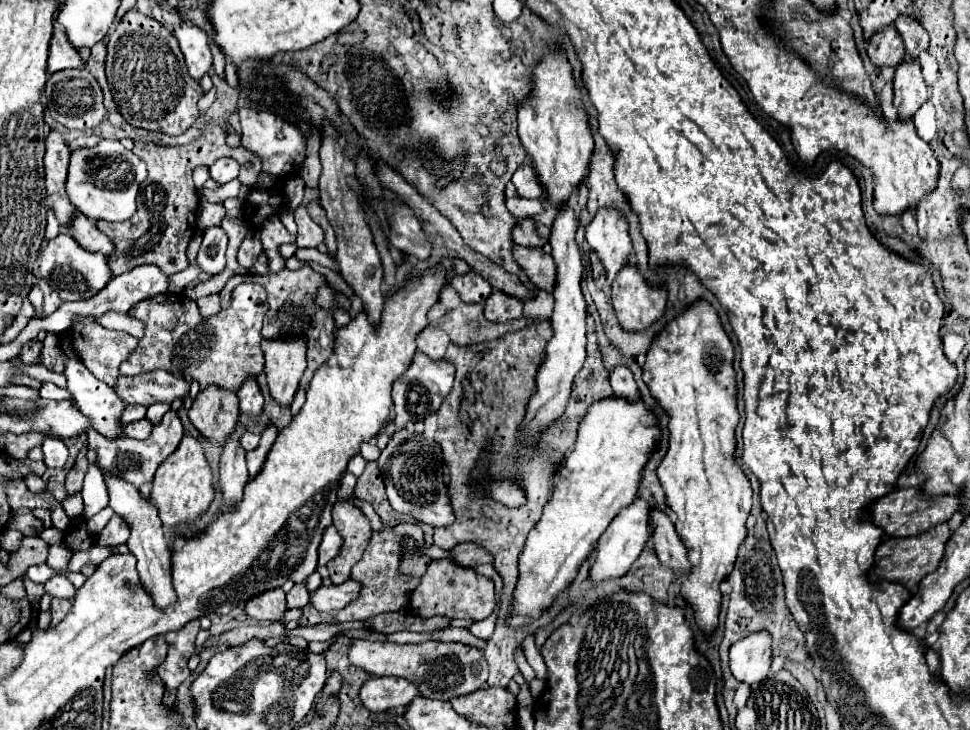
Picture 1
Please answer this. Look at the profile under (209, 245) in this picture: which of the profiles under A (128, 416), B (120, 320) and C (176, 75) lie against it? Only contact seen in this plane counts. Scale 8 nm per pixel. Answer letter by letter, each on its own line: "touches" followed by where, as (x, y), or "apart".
A: apart
B: apart
C: apart

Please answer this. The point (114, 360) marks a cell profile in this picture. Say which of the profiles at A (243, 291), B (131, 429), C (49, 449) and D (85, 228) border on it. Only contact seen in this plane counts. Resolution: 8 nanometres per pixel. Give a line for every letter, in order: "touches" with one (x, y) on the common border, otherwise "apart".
A: touches (128, 357)
B: apart
C: apart
D: apart

